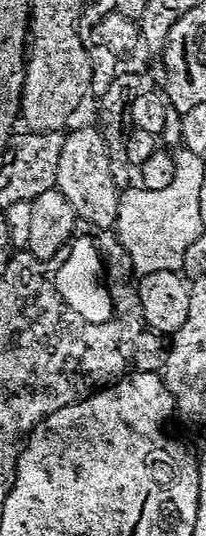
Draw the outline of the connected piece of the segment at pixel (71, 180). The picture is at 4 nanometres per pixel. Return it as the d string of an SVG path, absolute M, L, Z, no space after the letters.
M96 125L70 129L65 134L63 152L59 152L59 172L55 189L71 204L74 215L87 221L98 231L116 227L119 208L119 188L111 180L109 149Z

